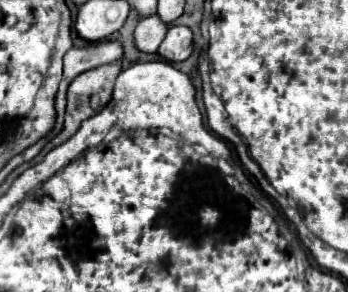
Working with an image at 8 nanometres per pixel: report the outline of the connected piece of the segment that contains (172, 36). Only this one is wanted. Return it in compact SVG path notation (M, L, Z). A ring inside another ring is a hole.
M170 27L158 53L168 61L186 61L194 51L194 33L188 27Z

